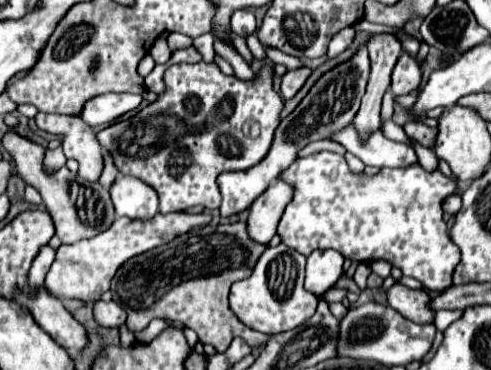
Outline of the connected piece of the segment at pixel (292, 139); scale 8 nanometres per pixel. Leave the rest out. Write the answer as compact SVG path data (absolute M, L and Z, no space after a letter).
M360 43L358 51L348 61L326 71L312 85L312 89L300 101L300 105L286 119L280 121L278 129L274 133L270 153L266 153L266 157L258 165L244 169L244 171L238 171L238 173L220 173L218 175L218 187L222 193L220 217L226 219L230 215L236 215L236 213L250 209L252 201L266 191L270 181L274 181L274 177L278 177L284 169L288 169L292 165L292 161L298 159L300 149L304 149L312 141L330 139L334 133L338 133L338 129L344 129L346 125L350 125L354 115L358 113L360 99L366 91L368 75L370 75L370 57L368 57L366 43Z

